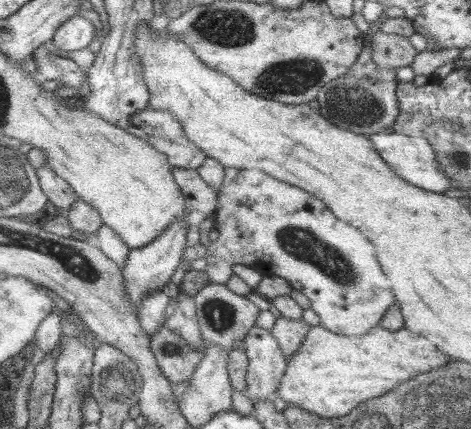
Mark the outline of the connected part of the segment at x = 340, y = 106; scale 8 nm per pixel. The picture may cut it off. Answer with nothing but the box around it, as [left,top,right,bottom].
[316,42,400,135]

